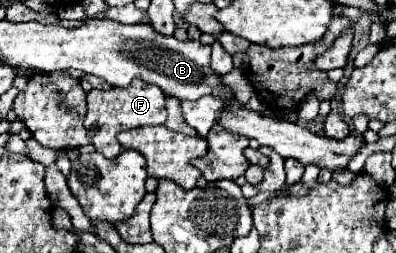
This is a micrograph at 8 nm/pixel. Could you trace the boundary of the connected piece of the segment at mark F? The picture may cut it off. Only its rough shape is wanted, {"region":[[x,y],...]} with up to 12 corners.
{"region":[[158,86],[88,92],[84,126],[104,158],[116,134],[166,122]]}

